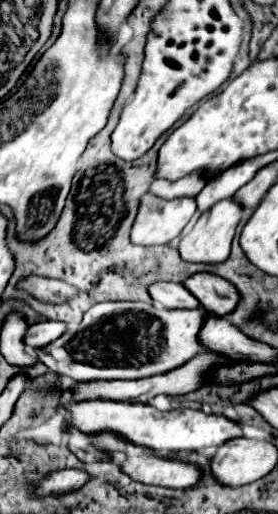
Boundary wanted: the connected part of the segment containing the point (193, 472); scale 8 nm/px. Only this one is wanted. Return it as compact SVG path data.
M101 433L97 439L103 447L101 451L115 455L125 453L127 461L123 463L123 469L129 477L135 481L141 481L145 485L161 485L161 487L179 487L185 489L199 479L199 469L191 463L165 459L163 455L157 455L151 449L129 445L129 441L121 441L121 437L113 437L113 433Z

